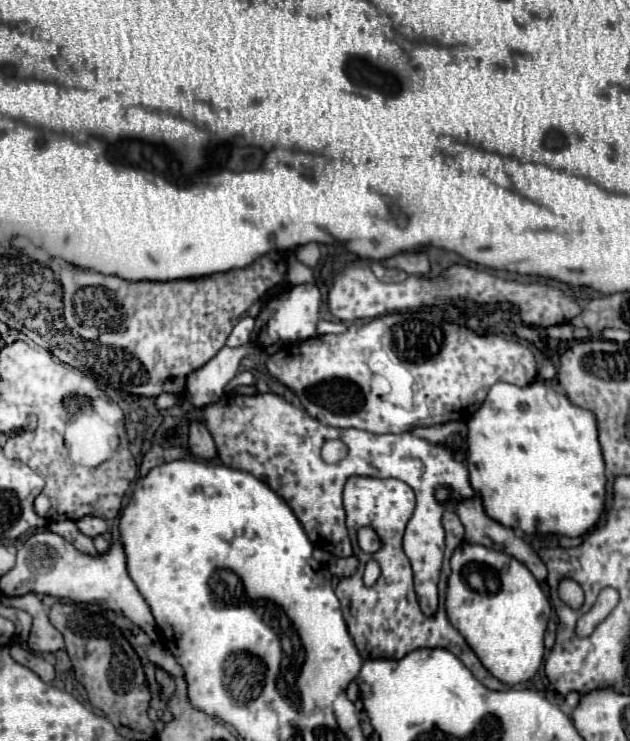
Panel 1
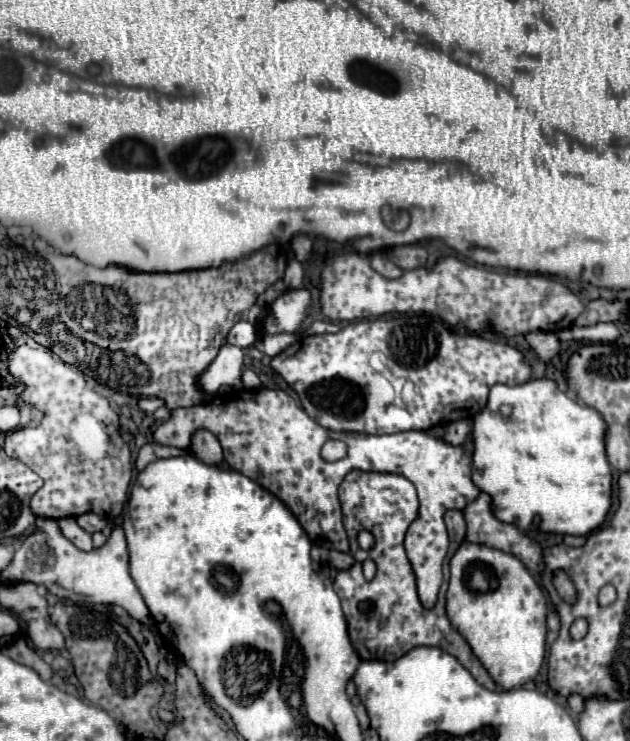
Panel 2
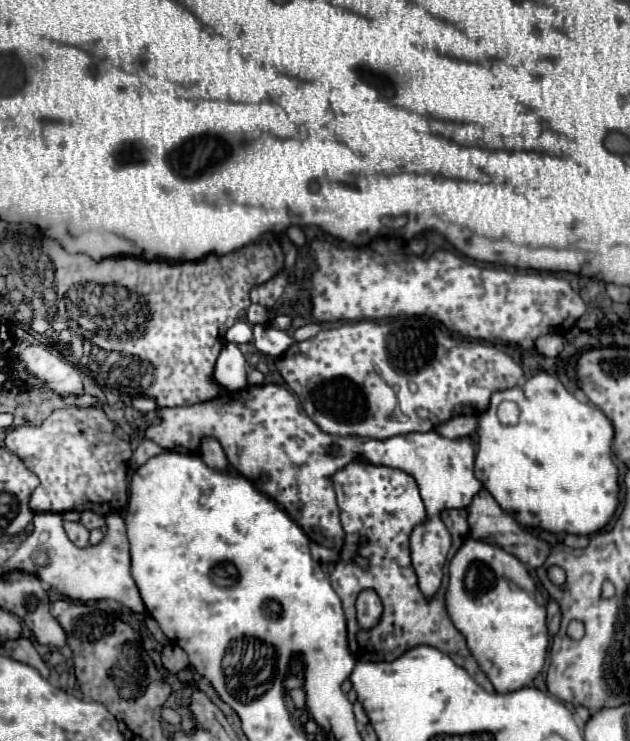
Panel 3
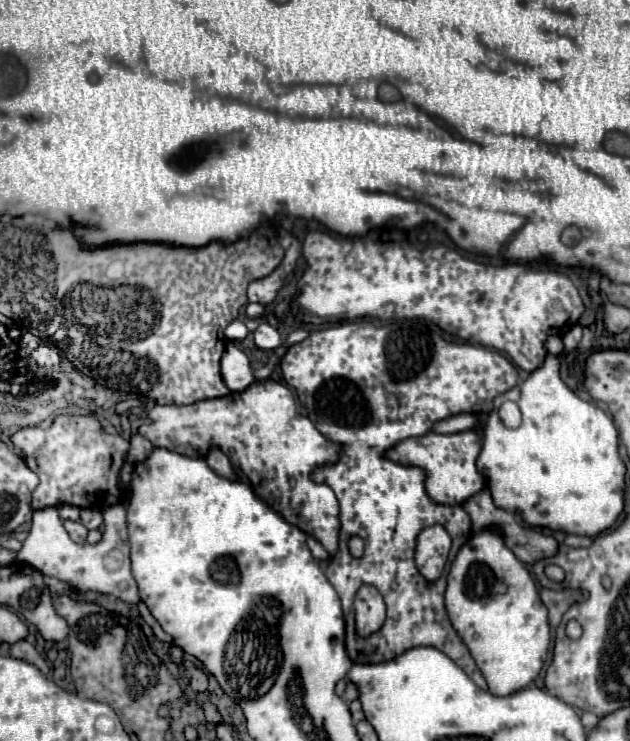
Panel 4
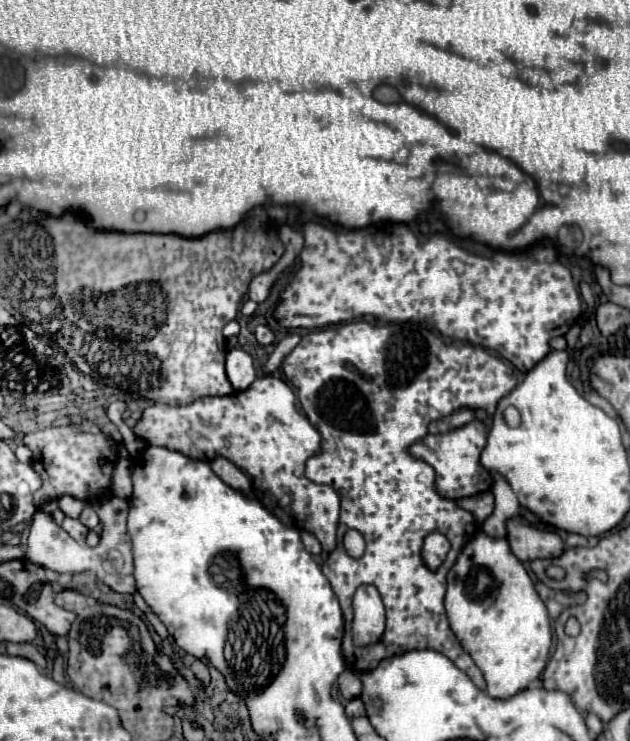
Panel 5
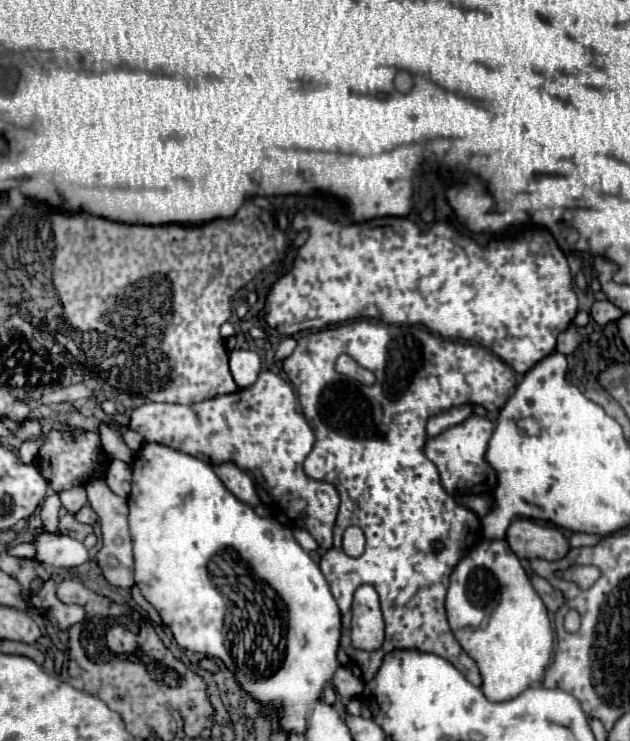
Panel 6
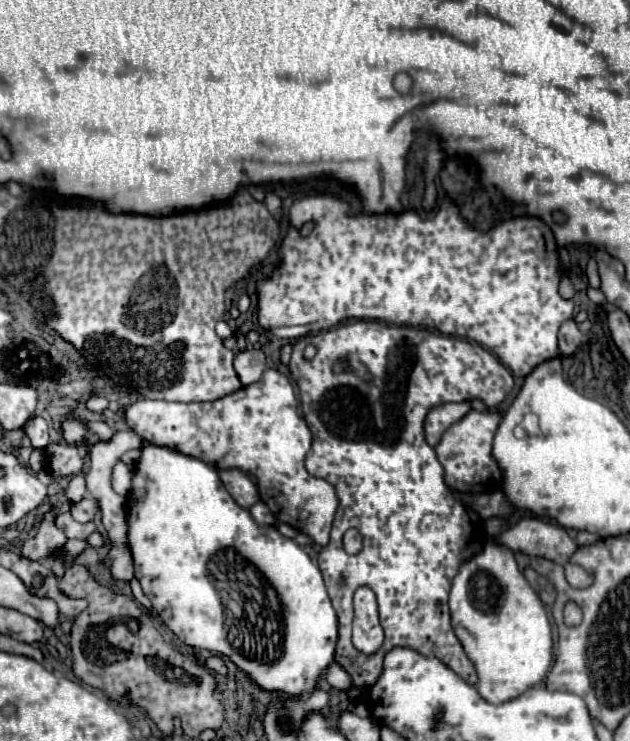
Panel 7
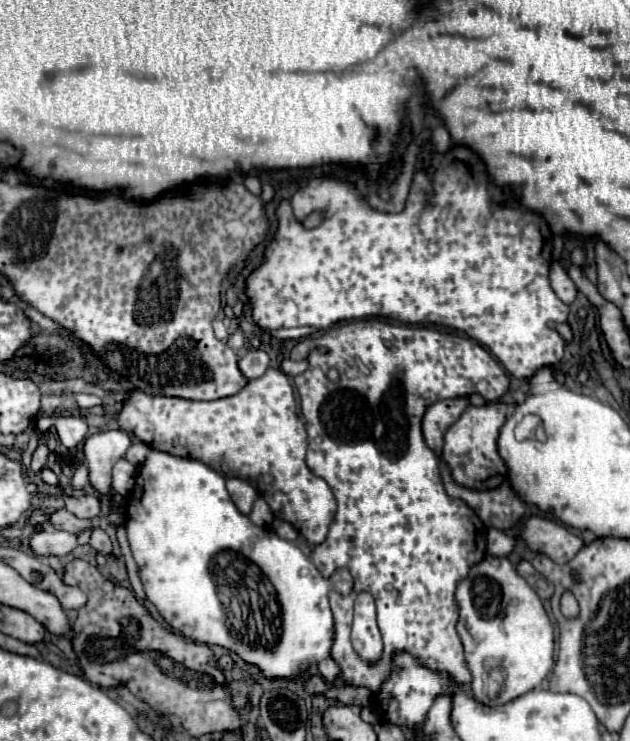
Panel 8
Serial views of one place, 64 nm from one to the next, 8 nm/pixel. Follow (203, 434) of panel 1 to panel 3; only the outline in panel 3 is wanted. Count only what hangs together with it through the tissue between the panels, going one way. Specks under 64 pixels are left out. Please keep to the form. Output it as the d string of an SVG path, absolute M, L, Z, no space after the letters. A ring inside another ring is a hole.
M204 438L204 440L202 440L200 450L202 450L202 454L200 454L200 456L202 456L202 460L204 460L210 468L220 470L220 472L226 472L226 468L228 468L228 460L226 460L224 450L222 450L222 446L220 446L220 442L218 442L218 440Z

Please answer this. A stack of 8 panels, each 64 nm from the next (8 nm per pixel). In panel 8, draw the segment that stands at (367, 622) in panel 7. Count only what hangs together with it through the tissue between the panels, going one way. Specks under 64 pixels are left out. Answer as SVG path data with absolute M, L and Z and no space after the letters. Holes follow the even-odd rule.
M356 598L352 622L352 646L364 662L374 664L382 656L382 636L376 624L376 610L372 608L368 610L366 600L372 602L374 606L374 598ZM358 606L362 606L362 610L356 610Z

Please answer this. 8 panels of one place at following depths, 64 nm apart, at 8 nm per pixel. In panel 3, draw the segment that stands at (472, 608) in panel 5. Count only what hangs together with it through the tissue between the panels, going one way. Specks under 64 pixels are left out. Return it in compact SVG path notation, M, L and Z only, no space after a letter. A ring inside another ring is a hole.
M468 538L450 562L450 584L446 608L456 630L466 638L468 648L482 672L500 694L528 686L544 666L548 652L546 600L516 556L484 540ZM500 582L508 584L500 584ZM484 590L484 592L482 592ZM492 590L492 600L488 594Z

